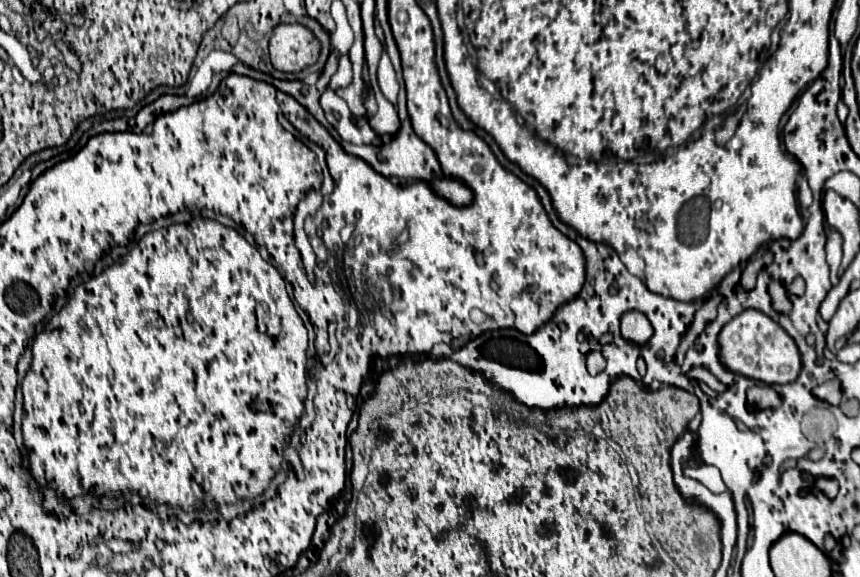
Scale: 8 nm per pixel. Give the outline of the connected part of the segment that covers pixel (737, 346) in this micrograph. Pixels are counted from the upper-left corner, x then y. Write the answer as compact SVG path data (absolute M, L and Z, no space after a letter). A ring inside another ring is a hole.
M744 310L720 332L720 358L736 374L766 384L788 384L798 378L800 352L788 332L760 310Z

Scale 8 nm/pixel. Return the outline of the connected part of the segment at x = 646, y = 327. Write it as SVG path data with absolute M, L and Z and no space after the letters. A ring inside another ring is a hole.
M626 312L620 320L620 332L622 332L622 338L624 340L630 340L638 346L644 346L650 342L652 334L654 334L654 328L652 324L648 322L648 318L640 312Z

